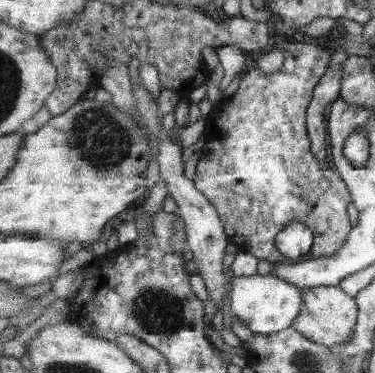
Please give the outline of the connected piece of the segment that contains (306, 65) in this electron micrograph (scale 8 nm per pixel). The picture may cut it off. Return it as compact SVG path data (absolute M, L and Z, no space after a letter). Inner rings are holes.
M296 42L291 43L288 52L289 61L285 63L283 71L269 75L256 64L251 65L237 95L230 99L225 97L218 104L208 123L207 142L195 177L197 187L221 214L230 241L239 251L252 253L258 259L267 259L272 264L331 257L341 251L355 229L349 217L349 205L354 203L350 186L337 169L331 169L329 163L320 161L314 153L308 126L310 105L318 85L329 72L334 55L319 45ZM297 221L315 231L315 245L302 259L293 260L279 249L277 236Z

